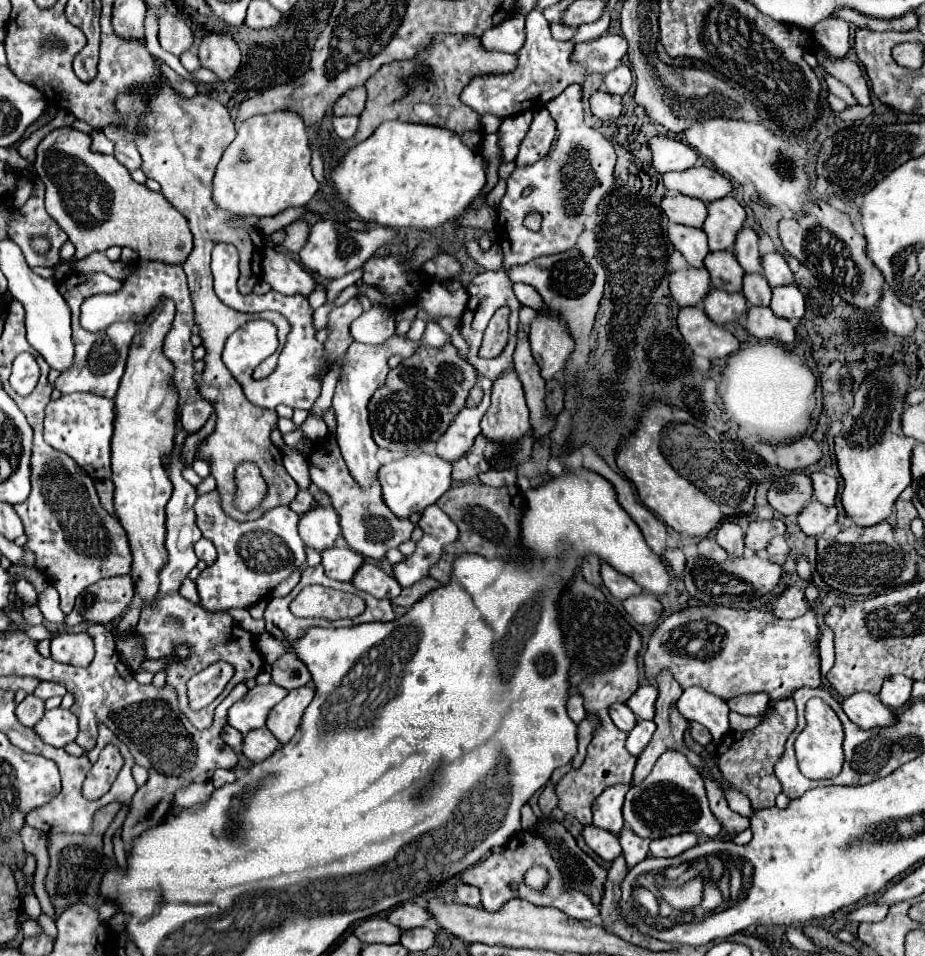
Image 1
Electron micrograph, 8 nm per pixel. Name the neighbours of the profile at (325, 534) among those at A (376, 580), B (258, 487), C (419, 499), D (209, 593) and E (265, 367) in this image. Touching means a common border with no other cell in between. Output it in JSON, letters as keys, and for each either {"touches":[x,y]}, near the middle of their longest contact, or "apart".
{"A":"apart","B":"apart","C":"apart","D":{"touches":[298,531]},"E":"apart"}

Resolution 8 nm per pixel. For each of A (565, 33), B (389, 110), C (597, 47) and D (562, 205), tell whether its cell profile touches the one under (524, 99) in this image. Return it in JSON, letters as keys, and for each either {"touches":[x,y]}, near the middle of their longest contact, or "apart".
{"A":{"touches":[554,38]},"B":{"touches":[484,76]},"C":{"touches":[575,62]},"D":{"touches":[562,91]}}

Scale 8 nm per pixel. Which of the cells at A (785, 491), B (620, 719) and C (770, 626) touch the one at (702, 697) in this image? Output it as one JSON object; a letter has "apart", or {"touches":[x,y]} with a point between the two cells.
{"A":"apart","B":"apart","C":{"touches":[707,691]}}

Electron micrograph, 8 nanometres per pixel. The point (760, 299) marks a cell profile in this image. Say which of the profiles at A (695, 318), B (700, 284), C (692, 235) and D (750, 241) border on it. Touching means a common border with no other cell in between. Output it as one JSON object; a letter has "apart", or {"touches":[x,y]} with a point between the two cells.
{"A":"apart","B":"apart","C":"apart","D":{"touches":[754,272]}}

